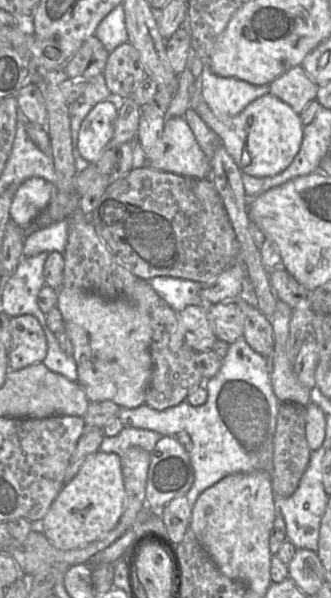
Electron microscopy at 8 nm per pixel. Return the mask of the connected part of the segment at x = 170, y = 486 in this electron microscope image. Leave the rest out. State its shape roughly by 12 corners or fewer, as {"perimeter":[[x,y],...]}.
{"perimeter":[[174,436],[150,453],[146,508],[163,509],[193,482]]}

